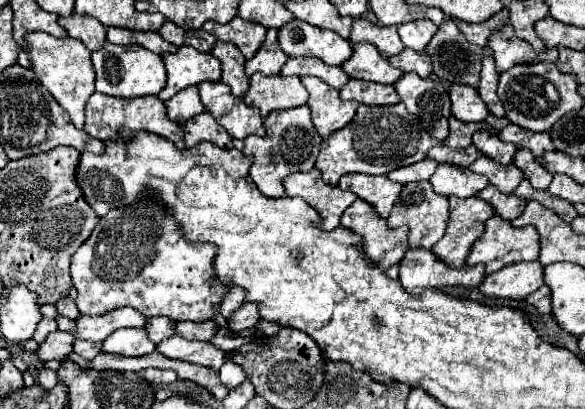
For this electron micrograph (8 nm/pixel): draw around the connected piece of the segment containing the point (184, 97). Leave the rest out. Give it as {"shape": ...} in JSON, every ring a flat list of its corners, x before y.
{"shape":[[189,86,189,88,181,90,179,94,175,94,171,100,165,102,165,108,167,108,169,118,177,124,185,124,189,118,193,118,205,110,205,106,199,100,197,86]]}

